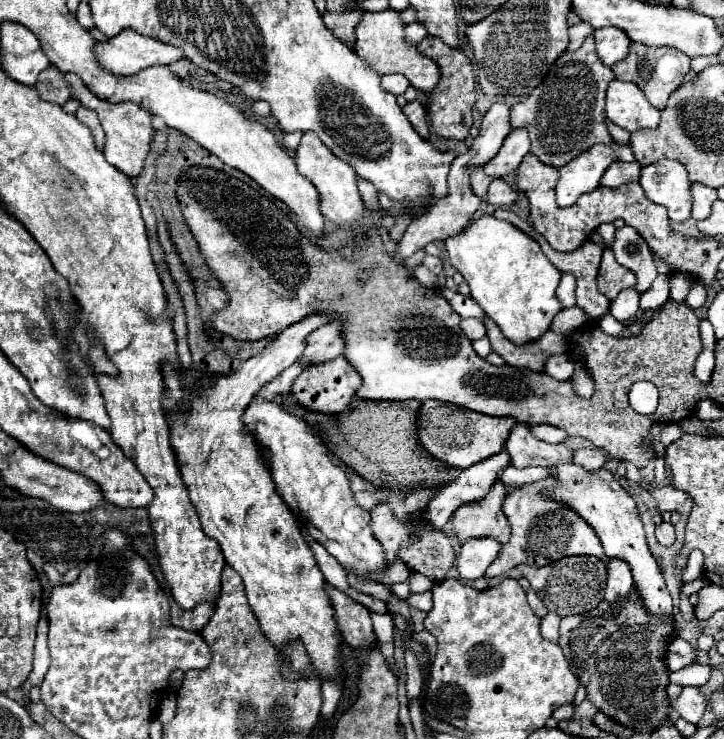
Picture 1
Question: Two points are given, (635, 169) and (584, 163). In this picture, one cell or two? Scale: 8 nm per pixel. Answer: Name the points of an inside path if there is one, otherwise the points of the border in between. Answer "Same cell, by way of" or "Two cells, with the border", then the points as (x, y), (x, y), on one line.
Two cells, with the border (599, 186), (603, 174), (605, 174), (605, 172), (609, 169), (609, 166), (613, 162), (621, 161), (631, 163), (635, 161)

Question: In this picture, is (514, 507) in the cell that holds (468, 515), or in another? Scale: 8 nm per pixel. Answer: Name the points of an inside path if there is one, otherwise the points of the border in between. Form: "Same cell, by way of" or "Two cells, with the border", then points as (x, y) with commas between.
Two cells, with the border (502, 545), (510, 540), (511, 533), (509, 521), (502, 509), (506, 495)

